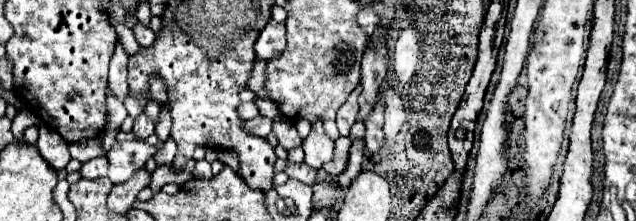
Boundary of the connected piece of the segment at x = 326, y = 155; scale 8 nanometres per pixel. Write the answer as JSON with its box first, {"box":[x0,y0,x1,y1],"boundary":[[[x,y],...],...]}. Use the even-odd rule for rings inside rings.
{"box":[302,122,334,170],"boundary":[[[316,122],[312,126],[312,132],[308,134],[308,138],[302,142],[302,148],[306,152],[304,162],[312,168],[312,170],[320,170],[326,162],[332,160],[332,150],[334,150],[334,142],[324,134],[324,128],[320,122]]]}

